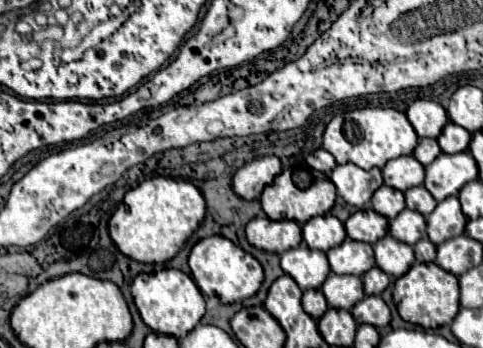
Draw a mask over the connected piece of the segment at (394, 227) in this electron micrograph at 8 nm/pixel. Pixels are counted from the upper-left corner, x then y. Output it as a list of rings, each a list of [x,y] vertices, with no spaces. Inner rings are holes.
[[[403,209],[395,219],[389,221],[389,233],[407,245],[415,245],[419,239],[425,239],[425,219],[413,209]]]

